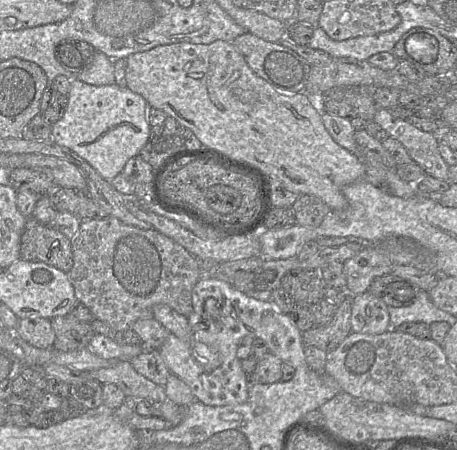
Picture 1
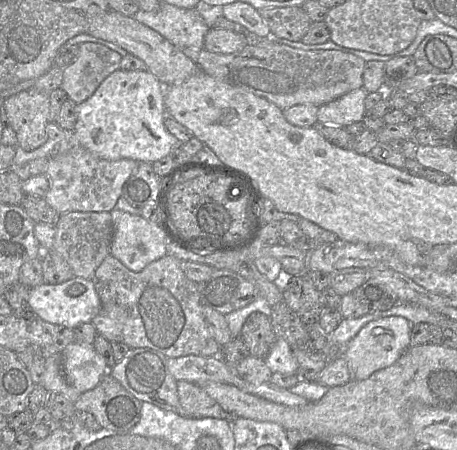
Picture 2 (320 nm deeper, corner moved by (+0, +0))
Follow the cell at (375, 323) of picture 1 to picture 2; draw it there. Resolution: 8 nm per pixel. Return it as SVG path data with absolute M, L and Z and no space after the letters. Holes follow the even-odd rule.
M401 316L384 317L366 324L344 347L351 380L365 380L374 372L393 365L410 347L412 323Z

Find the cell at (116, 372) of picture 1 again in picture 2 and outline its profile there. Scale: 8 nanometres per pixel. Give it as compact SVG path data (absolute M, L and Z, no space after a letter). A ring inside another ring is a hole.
M177 381L179 402L184 415L195 418L227 419L230 416L200 386L188 381Z

